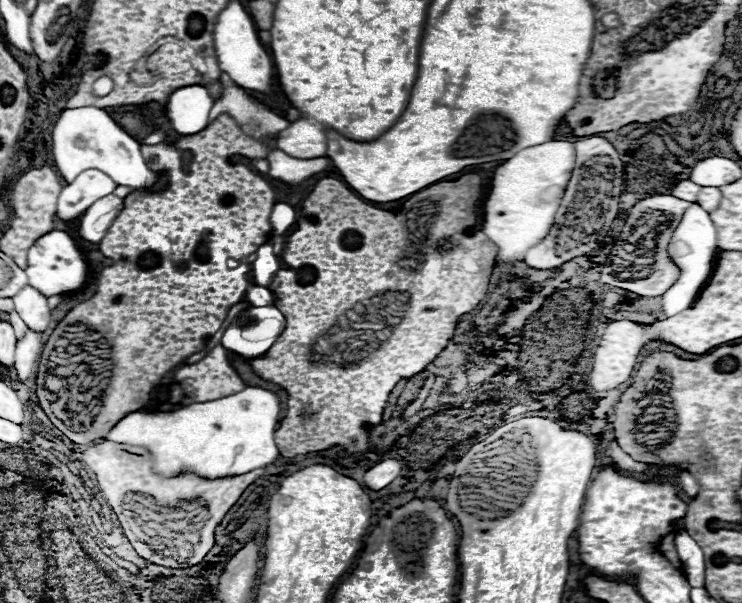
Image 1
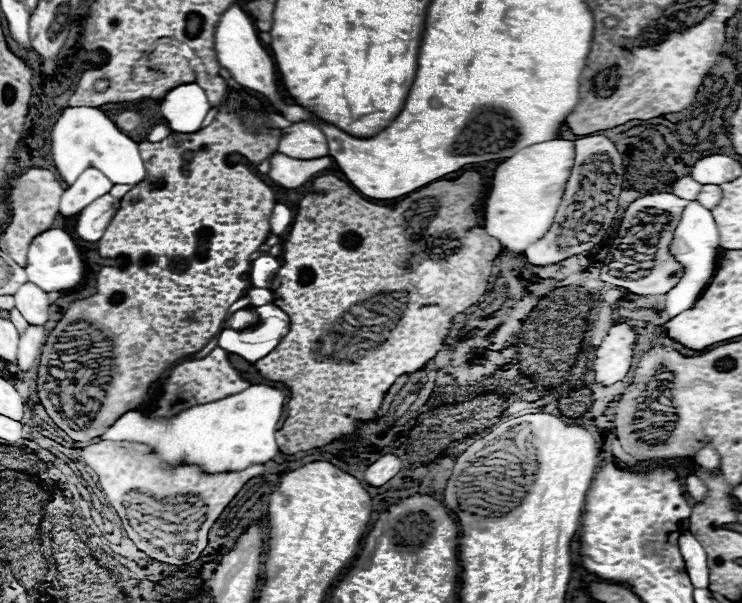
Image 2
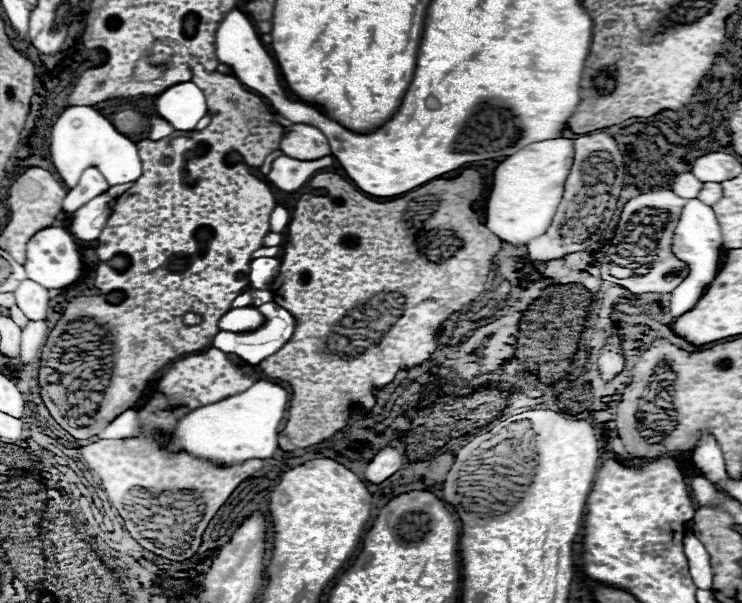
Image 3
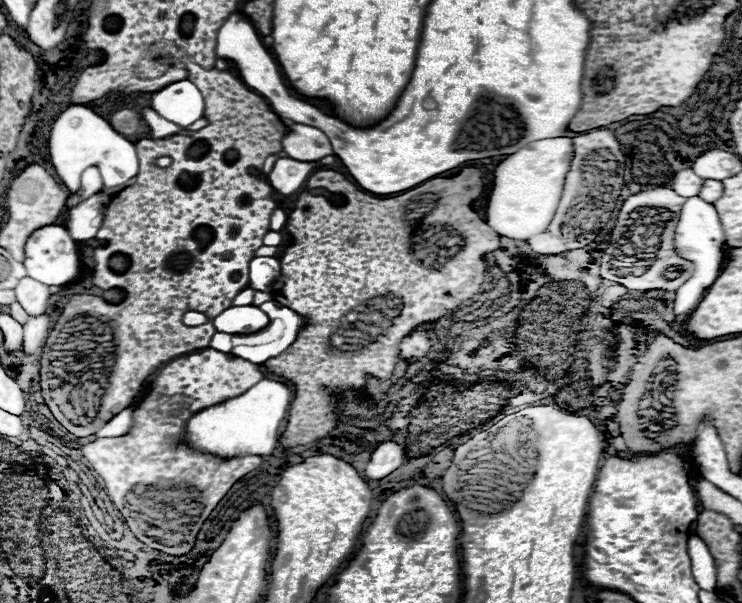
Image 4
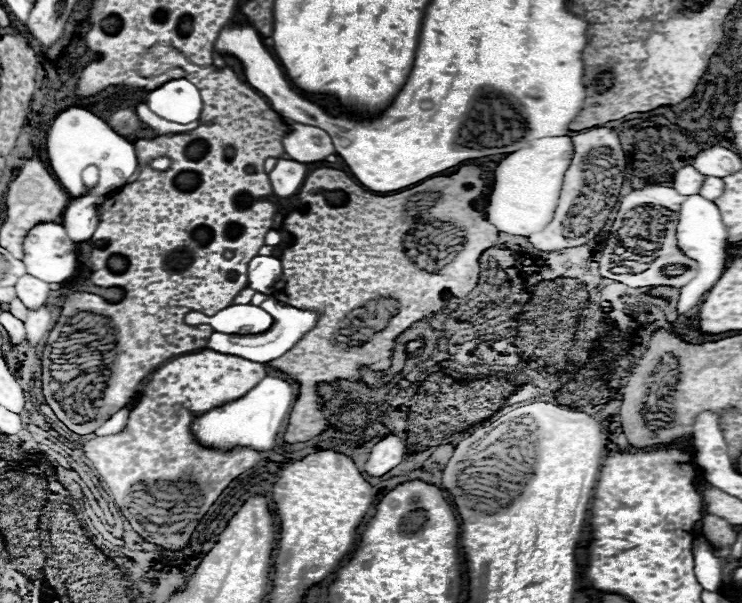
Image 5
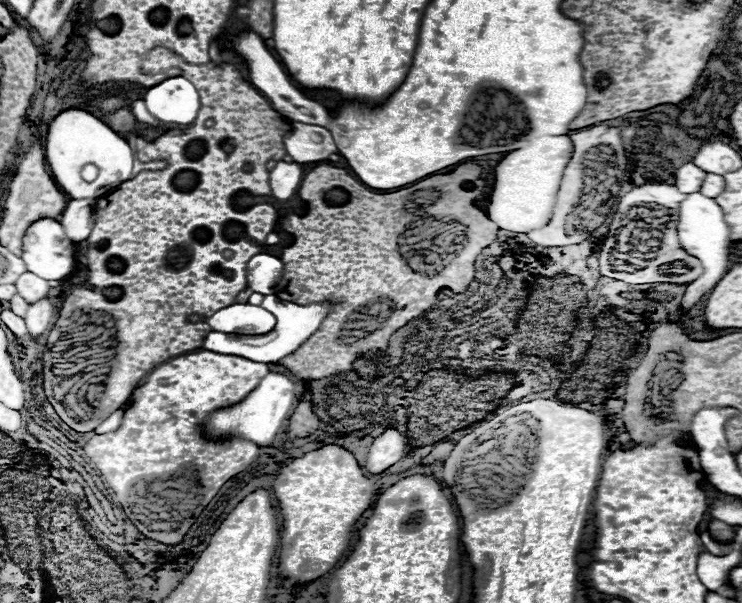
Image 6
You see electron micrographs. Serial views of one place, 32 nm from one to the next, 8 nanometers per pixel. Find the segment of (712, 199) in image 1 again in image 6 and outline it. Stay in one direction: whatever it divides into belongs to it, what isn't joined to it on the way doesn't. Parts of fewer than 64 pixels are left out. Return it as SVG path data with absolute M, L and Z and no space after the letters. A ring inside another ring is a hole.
M706 174L706 180L702 184L702 194L708 198L716 198L724 190L724 178L722 176L710 176Z

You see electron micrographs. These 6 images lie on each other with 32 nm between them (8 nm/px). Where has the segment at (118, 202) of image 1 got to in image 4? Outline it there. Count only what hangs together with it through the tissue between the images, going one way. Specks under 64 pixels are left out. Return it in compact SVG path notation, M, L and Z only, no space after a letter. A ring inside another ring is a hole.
M98 194L92 196L90 200L82 202L78 208L72 208L66 212L66 230L70 236L78 242L92 240L96 238L102 222L104 222L104 212L106 212L106 202L112 198L108 194Z

